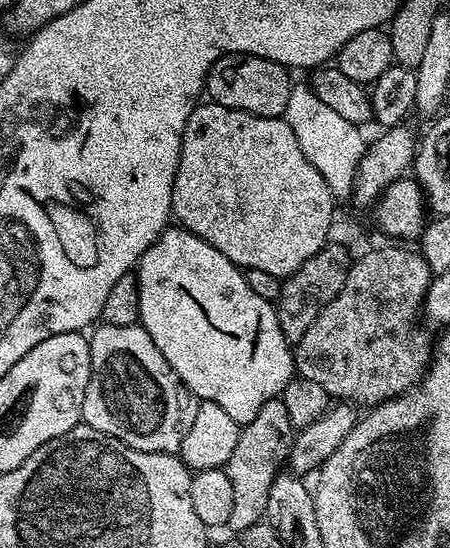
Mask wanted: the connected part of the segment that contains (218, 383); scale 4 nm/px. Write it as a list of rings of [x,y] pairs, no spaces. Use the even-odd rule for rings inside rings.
[[[168,227],[141,255],[137,266],[139,279],[139,319],[145,331],[157,343],[161,355],[177,371],[181,383],[199,401],[217,403],[237,424],[248,425],[269,403],[280,396],[296,376],[292,346],[285,339],[275,314],[275,305],[261,299],[249,287],[247,274],[217,247],[205,243],[197,235],[182,227]]]

